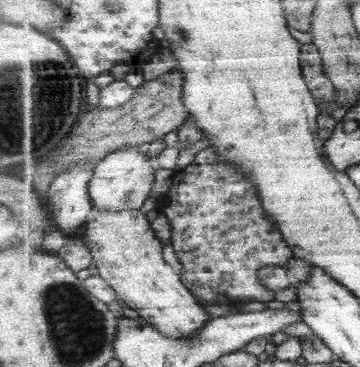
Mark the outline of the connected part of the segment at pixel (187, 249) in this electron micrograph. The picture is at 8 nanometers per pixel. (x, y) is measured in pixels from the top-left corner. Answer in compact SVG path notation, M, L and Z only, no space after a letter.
M213 145L202 149L194 160L183 169L178 169L171 177L171 186L165 193L164 212L171 229L170 243L180 264L182 264L183 283L196 298L212 308L212 304L237 304L240 302L268 302L274 300L275 290L262 284L258 271L265 266L285 266L293 259L294 251L280 232L279 225L264 211L264 204L258 198L258 190L252 182L236 174L230 164L219 160Z

